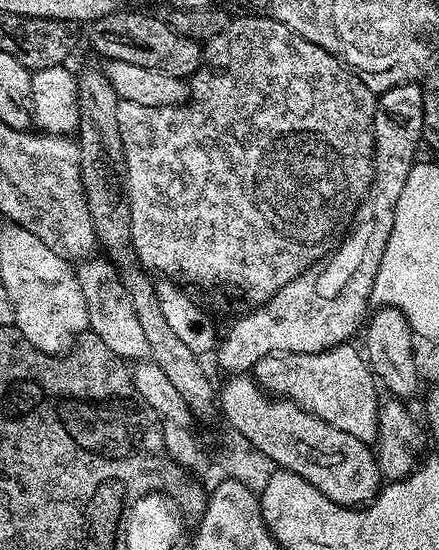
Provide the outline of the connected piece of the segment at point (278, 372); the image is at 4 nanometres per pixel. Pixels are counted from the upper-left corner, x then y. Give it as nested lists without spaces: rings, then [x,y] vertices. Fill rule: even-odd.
[[[353,345],[310,355],[268,355],[253,367],[251,375],[262,391],[299,404],[303,410],[335,425],[335,429],[343,429],[343,433],[351,433],[359,441],[376,444],[379,387],[364,354]]]

